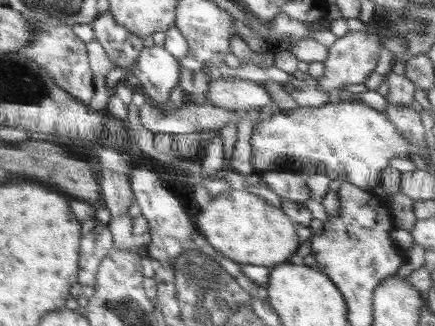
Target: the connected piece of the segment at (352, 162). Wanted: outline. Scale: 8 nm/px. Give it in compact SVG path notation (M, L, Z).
M337 98L322 105L272 111L270 116L255 122L250 141L254 175L287 169L303 175L315 172L369 190L380 184L381 171L391 160L418 154L405 136L397 132L386 111Z

